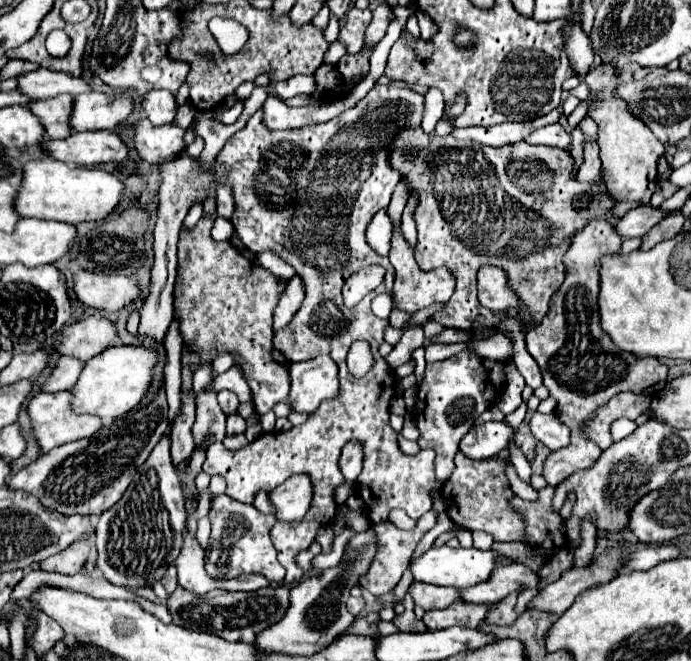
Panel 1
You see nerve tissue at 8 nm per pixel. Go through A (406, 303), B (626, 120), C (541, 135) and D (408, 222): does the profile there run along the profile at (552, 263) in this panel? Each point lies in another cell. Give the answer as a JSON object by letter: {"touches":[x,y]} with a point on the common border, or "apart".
{"A":{"touches":[445,268]},"B":{"touches":[605,187]},"C":{"touches":[546,145]},"D":{"touches":[414,216]}}

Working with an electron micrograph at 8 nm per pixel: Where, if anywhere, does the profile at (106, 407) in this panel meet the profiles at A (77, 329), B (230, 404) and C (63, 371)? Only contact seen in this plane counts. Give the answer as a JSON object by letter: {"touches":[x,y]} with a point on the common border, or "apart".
{"A":{"touches":[101,351]},"B":"apart","C":{"touches":[78,376]}}

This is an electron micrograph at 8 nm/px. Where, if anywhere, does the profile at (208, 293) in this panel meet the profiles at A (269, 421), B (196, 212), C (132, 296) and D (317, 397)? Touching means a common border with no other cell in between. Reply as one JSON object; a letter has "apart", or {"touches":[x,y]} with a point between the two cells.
{"A":{"touches":[262,414]},"B":{"touches":[192,226]},"C":"apart","D":{"touches":[289,381]}}

